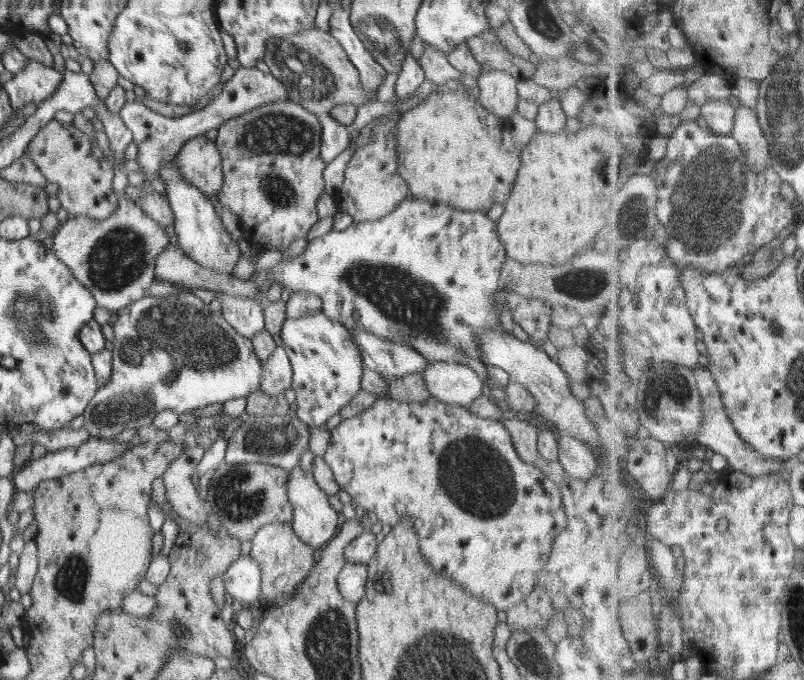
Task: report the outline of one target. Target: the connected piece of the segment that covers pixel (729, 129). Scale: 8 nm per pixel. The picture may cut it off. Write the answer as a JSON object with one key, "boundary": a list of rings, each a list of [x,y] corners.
{"boundary":[[[712,100],[702,106],[702,122],[714,131],[733,135],[738,117],[738,103],[734,100]]]}

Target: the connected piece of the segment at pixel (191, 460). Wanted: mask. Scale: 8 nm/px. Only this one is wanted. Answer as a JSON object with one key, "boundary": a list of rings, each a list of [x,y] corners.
{"boundary":[[[202,446],[188,447],[162,475],[168,503],[176,514],[194,525],[204,525],[208,521],[207,504],[192,482],[192,474],[205,452]]]}

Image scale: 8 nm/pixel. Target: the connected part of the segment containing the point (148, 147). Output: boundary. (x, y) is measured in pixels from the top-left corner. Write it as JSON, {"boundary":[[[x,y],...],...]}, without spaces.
{"boundary":[[[241,66],[235,71],[228,72],[227,75],[228,81],[219,87],[219,91],[216,92],[208,106],[202,108],[202,110],[192,112],[190,115],[186,114],[186,116],[180,116],[180,118],[166,118],[166,116],[162,116],[162,114],[156,114],[156,112],[152,112],[152,110],[146,108],[143,103],[139,103],[139,101],[130,102],[130,104],[126,103],[120,110],[118,116],[120,116],[122,123],[124,123],[124,125],[130,129],[130,132],[132,132],[133,143],[136,144],[138,149],[137,160],[132,164],[132,167],[139,169],[139,171],[142,170],[143,177],[144,174],[147,174],[147,176],[152,176],[152,178],[158,178],[160,177],[163,164],[167,164],[169,160],[173,160],[182,148],[182,145],[192,137],[204,135],[208,130],[218,129],[228,120],[247,114],[260,106],[277,100],[289,100],[288,89],[286,89],[282,82],[280,82],[272,73],[260,71],[256,67],[248,68]]]}

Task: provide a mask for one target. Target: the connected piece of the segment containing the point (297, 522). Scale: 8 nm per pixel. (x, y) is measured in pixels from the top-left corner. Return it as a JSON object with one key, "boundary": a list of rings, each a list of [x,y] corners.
{"boundary":[[[298,464],[292,471],[288,471],[288,474],[290,479],[286,483],[286,494],[293,512],[291,528],[302,542],[318,552],[337,534],[341,525],[340,514],[330,506],[328,496],[318,487],[310,471],[302,469]]]}

